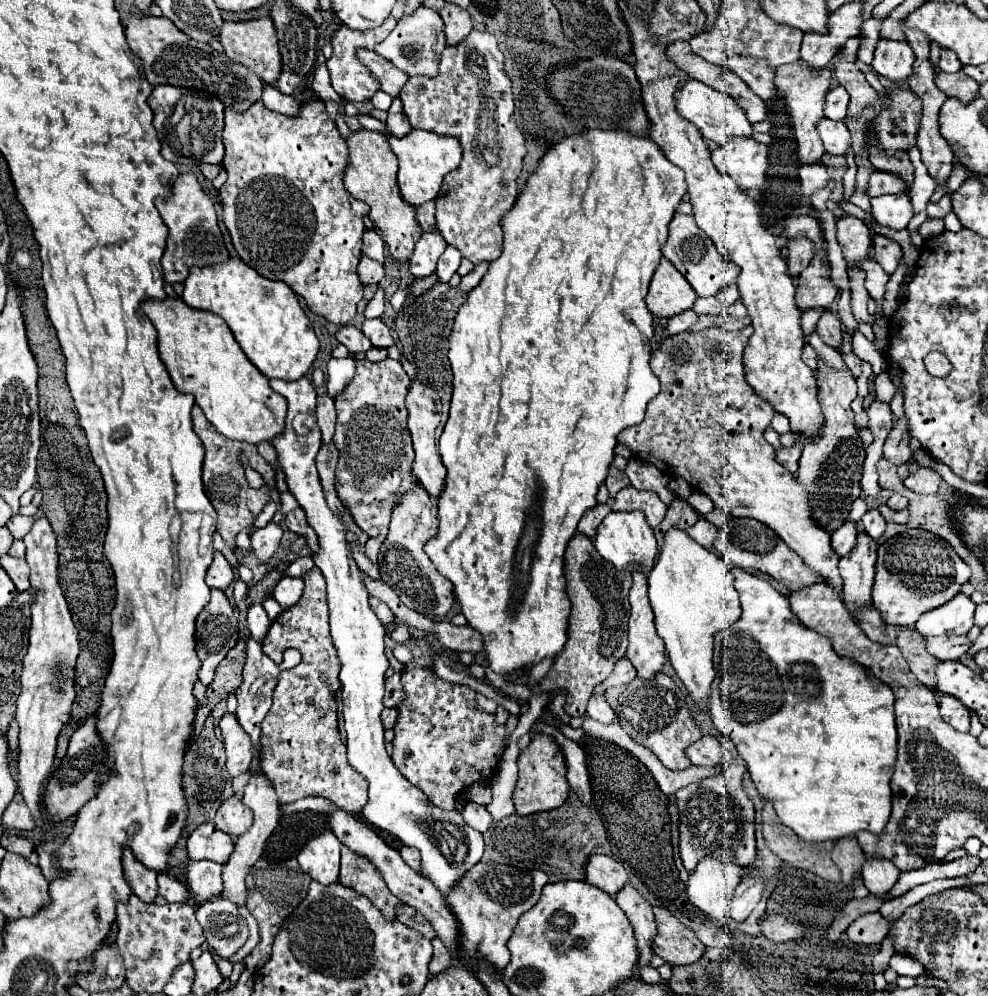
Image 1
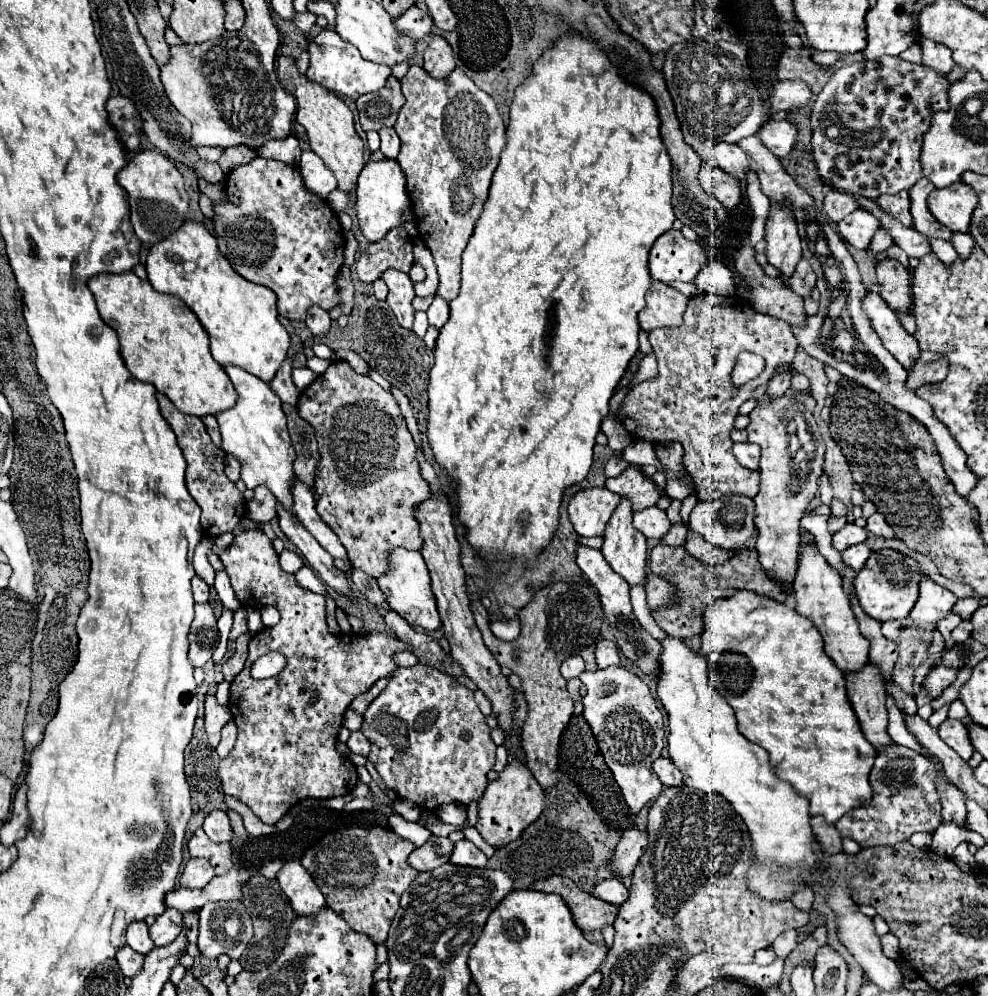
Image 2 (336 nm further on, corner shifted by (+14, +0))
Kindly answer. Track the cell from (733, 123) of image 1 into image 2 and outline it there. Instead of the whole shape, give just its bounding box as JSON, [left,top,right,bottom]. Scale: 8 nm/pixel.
[710,143,748,179]

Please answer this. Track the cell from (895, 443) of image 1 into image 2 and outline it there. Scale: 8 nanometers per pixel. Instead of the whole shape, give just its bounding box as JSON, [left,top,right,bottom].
[906,353,948,391]

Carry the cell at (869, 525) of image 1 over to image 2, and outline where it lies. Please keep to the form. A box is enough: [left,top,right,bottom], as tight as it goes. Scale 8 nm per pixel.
[842,543,872,571]

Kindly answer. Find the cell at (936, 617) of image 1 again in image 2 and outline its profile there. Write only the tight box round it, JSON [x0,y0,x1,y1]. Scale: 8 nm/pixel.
[910,579,958,623]

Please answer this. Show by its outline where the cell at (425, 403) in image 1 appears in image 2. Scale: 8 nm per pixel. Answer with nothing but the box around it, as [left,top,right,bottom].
[416,491,514,733]

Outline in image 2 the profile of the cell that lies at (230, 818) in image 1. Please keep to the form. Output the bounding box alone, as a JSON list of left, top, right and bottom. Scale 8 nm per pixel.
[202,811,234,843]

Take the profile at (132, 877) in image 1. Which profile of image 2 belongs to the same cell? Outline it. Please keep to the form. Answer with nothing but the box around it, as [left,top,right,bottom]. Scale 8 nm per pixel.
[126,921,154,955]

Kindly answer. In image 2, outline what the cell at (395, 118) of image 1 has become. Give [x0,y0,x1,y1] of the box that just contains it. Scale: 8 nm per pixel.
[378,127,400,159]

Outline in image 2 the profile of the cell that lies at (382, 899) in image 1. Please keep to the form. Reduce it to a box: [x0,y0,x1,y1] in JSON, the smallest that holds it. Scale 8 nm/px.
[300,827,418,943]

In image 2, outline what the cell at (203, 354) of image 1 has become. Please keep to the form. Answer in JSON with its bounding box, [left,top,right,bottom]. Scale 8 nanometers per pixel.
[88,273,238,417]

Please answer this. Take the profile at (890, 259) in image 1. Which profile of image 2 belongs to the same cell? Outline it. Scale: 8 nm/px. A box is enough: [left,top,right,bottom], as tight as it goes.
[876,259,912,311]

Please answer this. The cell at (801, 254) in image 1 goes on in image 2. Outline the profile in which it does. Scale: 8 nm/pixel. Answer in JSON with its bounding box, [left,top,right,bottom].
[812,57,948,199]

